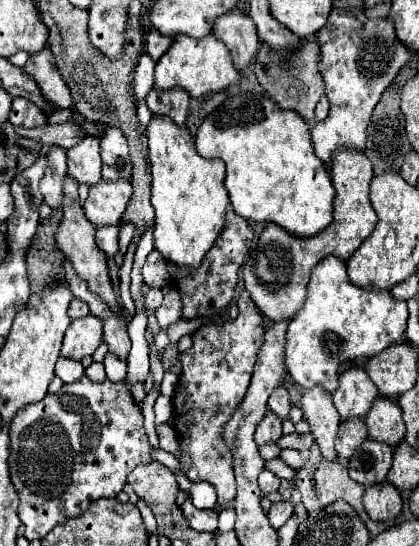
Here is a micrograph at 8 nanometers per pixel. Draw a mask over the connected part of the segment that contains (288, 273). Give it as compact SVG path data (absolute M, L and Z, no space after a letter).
M342 147L332 155L330 175L336 189L334 221L312 237L298 237L278 227L276 223L268 223L258 239L256 249L250 253L244 265L246 291L250 293L256 307L270 321L290 319L302 309L306 299L308 277L318 261L322 261L326 255L338 255L340 259L348 259L376 227L378 217L368 199L370 181L374 177L370 159L358 149Z

